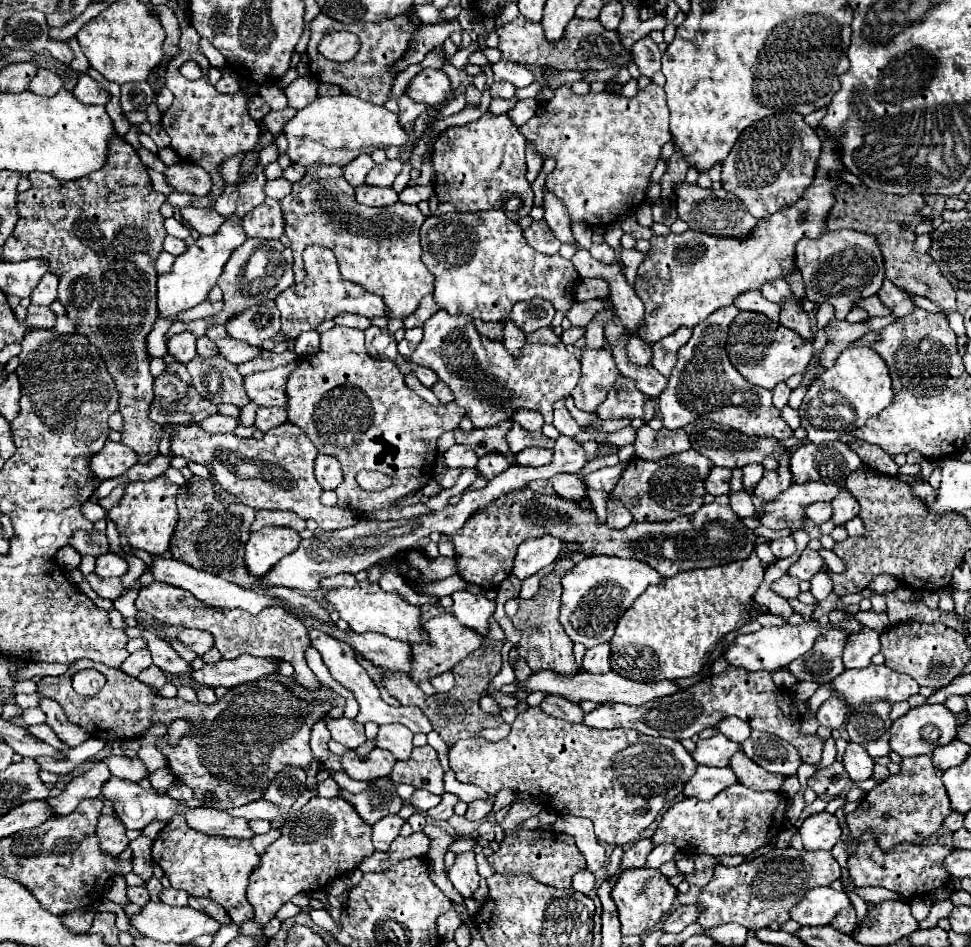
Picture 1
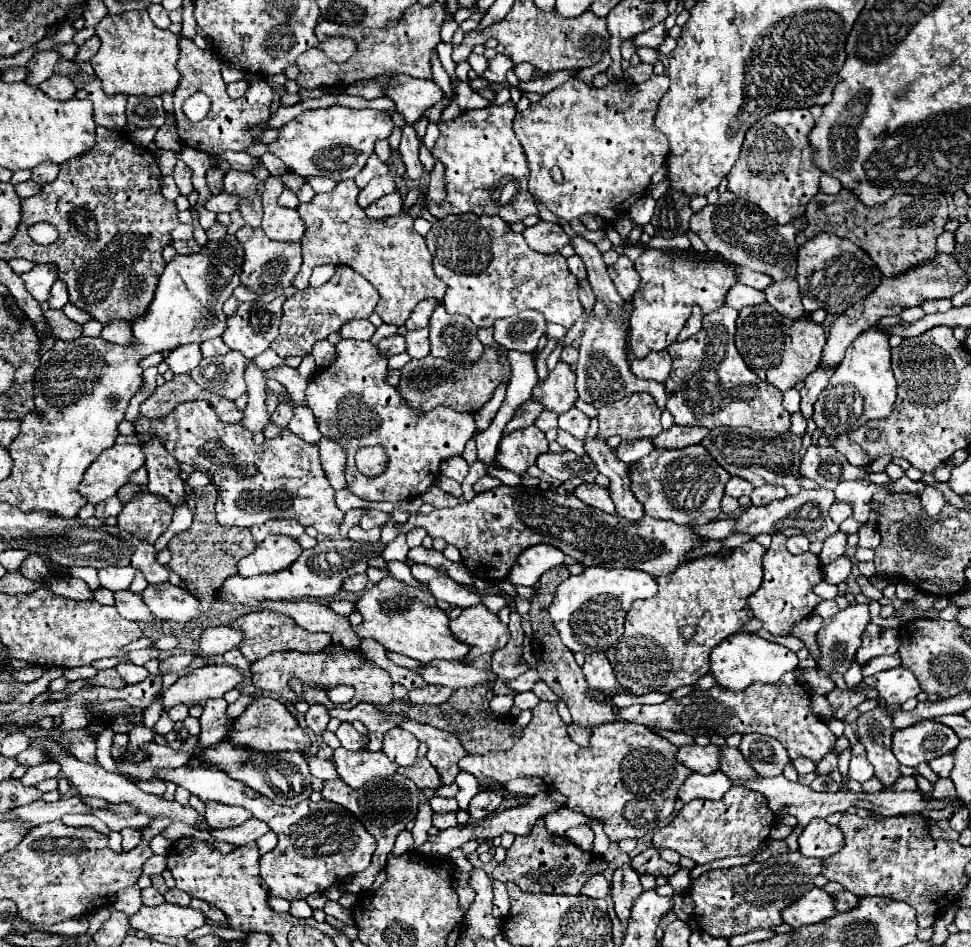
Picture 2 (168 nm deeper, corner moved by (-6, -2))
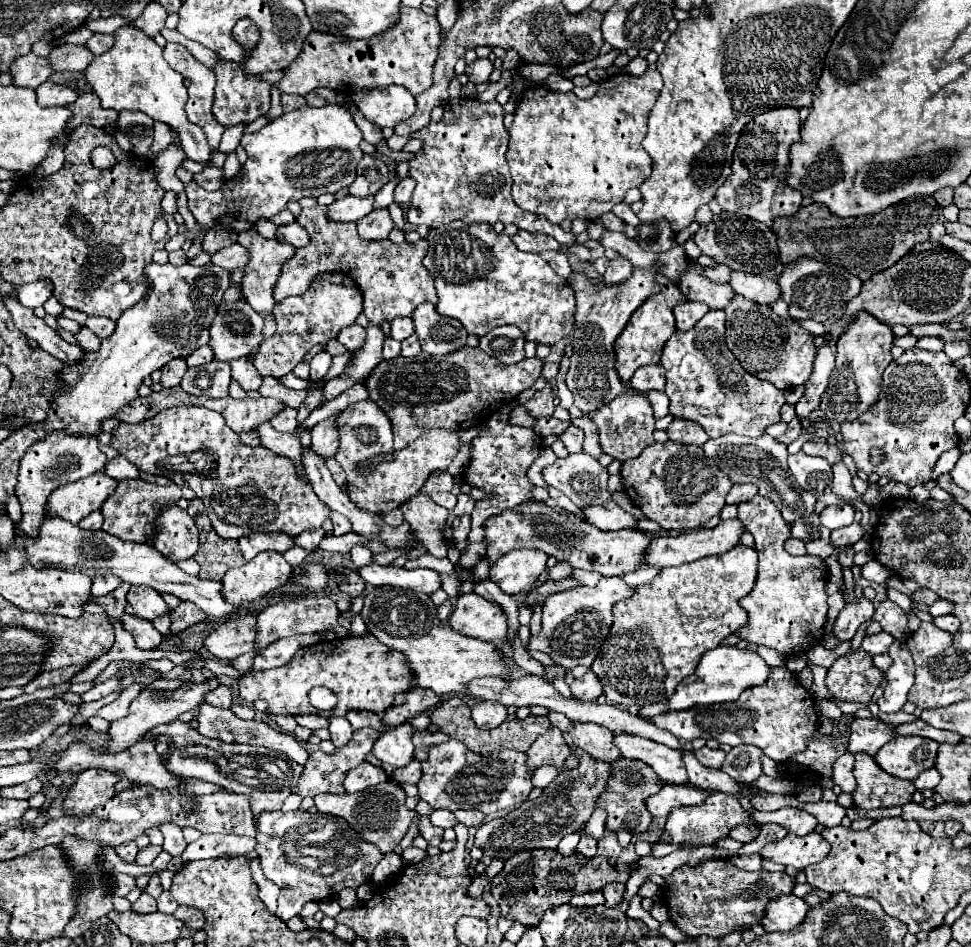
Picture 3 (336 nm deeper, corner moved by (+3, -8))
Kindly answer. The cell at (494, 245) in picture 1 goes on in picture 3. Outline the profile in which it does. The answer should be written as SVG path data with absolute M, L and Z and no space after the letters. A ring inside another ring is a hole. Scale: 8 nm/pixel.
M451 221L435 227L425 237L429 243L423 265L435 277L435 289L439 293L437 311L441 315L459 319L467 333L483 337L499 325L515 325L525 333L525 339L555 345L559 339L573 331L575 293L569 283L559 277L545 259L531 253L521 253L505 233L495 233L489 223L467 225L463 221Z

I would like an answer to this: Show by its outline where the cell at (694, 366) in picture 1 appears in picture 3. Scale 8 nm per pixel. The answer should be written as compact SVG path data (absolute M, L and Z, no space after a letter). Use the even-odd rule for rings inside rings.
M709 311L703 319L695 323L693 329L681 333L675 331L671 339L663 347L661 365L667 369L667 385L665 393L669 397L669 413L675 419L687 419L705 429L705 433L715 439L725 433L737 433L737 435L749 435L757 437L763 435L765 429L773 423L779 423L779 409L785 403L783 391L779 391L769 381L761 381L753 375L749 375L745 369L741 369L735 355L725 345L725 313L723 311Z

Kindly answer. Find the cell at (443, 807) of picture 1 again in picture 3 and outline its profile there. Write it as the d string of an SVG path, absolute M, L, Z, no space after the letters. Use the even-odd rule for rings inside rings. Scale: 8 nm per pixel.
M421 817L419 823L419 833L429 841L429 845L439 845L443 841L443 829L437 829L429 817Z

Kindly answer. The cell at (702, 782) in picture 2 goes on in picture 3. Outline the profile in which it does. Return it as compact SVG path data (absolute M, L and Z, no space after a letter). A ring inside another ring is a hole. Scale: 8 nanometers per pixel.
M665 785L657 795L649 797L649 813L653 817L667 817L673 807L685 807L685 805L701 805L709 793L695 789L691 785Z

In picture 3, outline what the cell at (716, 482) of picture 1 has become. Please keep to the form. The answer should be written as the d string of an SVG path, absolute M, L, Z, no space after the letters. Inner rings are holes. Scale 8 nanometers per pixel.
M737 483L731 487L731 491L727 493L727 503L735 503L739 505L741 501L749 501L753 495L757 495L757 487L749 485L749 483Z

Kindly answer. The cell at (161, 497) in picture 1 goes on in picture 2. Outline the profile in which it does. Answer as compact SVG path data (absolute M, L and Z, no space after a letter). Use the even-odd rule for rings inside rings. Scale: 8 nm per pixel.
M142 491L118 515L118 527L130 531L134 537L154 543L172 523L174 507L158 497Z

